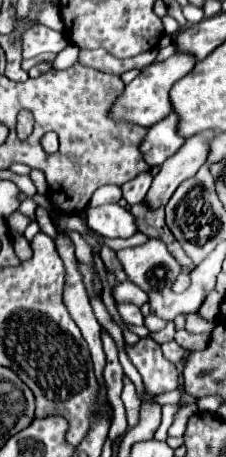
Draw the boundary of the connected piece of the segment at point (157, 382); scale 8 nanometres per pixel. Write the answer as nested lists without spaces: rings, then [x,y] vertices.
[[[140,340],[136,346],[126,346],[126,352],[132,364],[138,368],[148,394],[156,396],[162,392],[176,390],[180,386],[176,366],[164,358],[160,344],[156,340]]]

